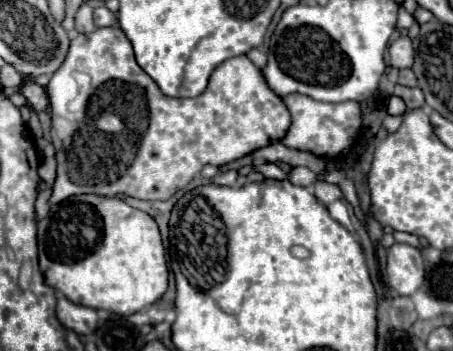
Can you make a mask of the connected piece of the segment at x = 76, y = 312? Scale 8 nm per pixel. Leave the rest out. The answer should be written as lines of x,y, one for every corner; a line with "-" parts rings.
58,295
56,315
66,329
76,331
78,335
90,335
96,329
96,309
76,305
68,301
64,295

